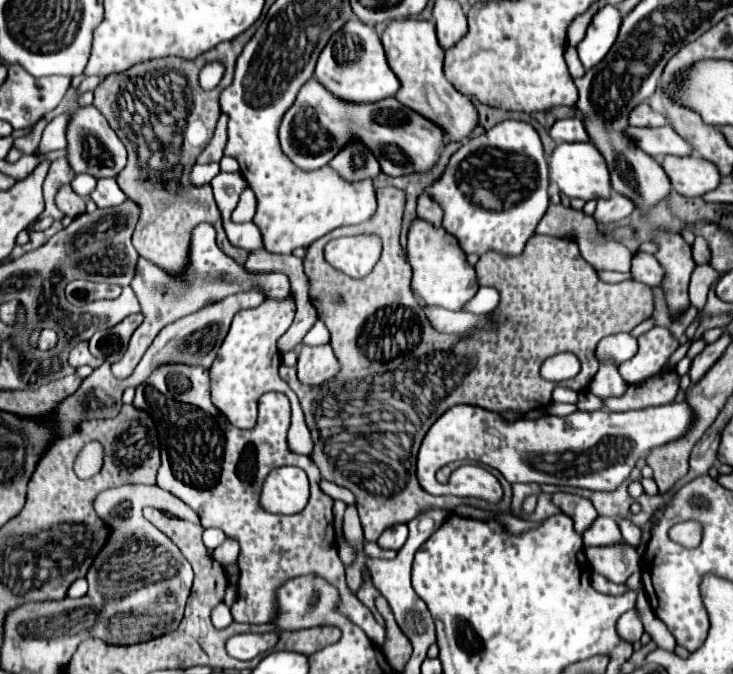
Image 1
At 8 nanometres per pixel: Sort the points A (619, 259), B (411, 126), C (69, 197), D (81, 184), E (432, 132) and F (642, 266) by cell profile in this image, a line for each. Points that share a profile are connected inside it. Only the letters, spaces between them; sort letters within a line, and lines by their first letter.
A
B E
C
D
F

